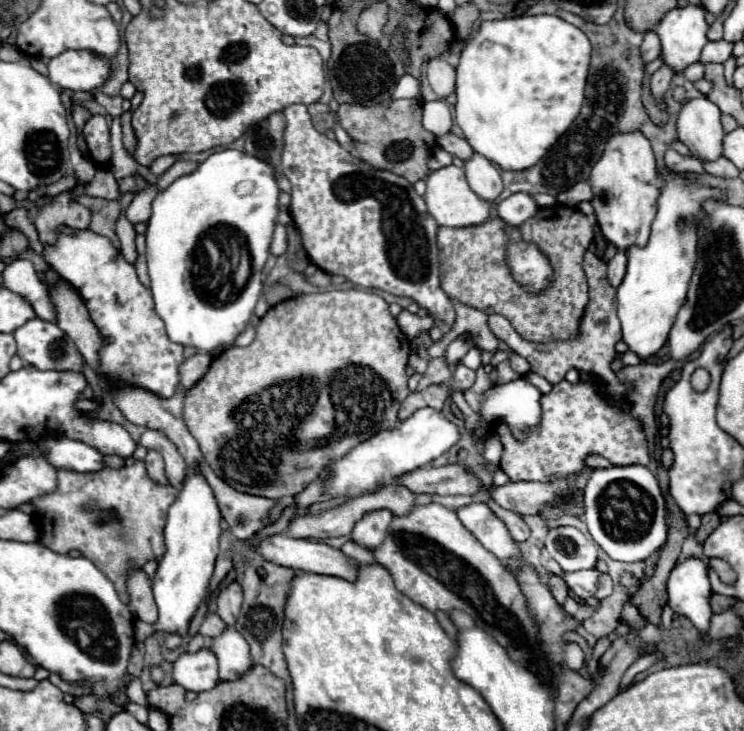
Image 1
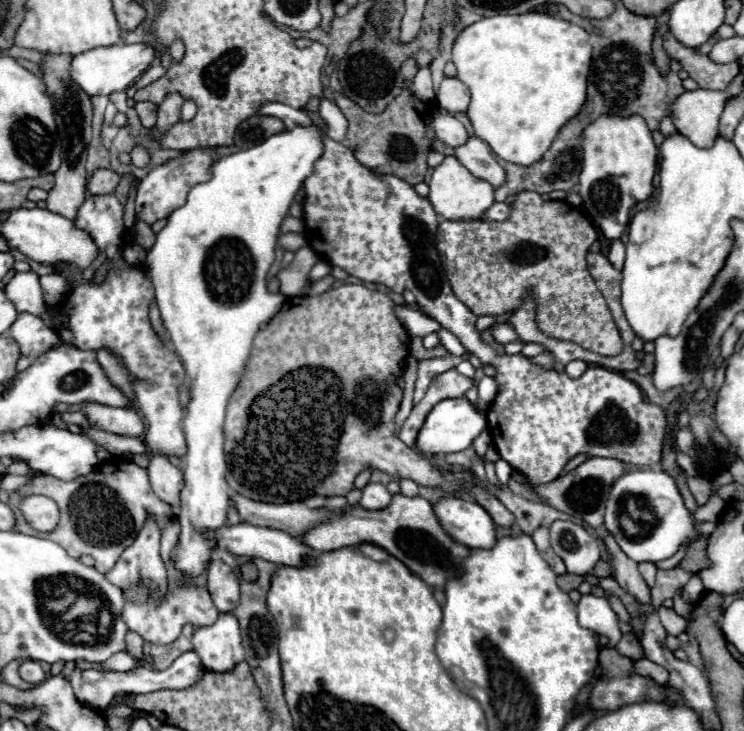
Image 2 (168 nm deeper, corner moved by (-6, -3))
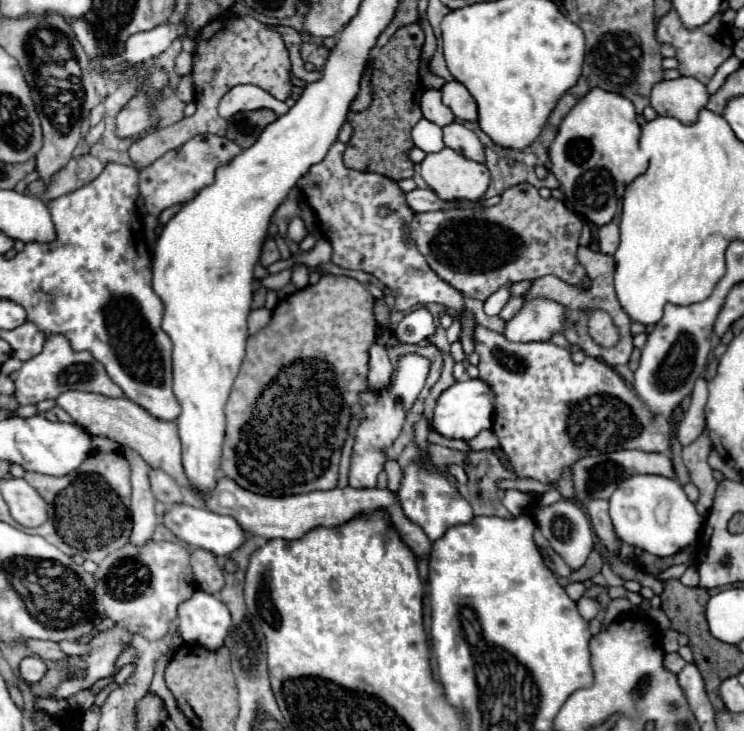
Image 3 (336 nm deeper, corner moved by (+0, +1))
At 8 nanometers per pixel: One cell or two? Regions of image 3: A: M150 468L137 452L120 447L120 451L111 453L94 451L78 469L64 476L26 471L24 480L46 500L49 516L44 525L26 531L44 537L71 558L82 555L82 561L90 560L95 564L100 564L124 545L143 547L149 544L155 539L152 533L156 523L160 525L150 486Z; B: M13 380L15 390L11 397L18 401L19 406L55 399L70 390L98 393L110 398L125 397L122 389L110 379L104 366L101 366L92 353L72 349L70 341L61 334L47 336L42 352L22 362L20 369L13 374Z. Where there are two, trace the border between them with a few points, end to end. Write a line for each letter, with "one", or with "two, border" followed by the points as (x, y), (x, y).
A: two, border (120, 451), (130, 465), (130, 519), (132, 525), (128, 537), (129, 543)
B: one

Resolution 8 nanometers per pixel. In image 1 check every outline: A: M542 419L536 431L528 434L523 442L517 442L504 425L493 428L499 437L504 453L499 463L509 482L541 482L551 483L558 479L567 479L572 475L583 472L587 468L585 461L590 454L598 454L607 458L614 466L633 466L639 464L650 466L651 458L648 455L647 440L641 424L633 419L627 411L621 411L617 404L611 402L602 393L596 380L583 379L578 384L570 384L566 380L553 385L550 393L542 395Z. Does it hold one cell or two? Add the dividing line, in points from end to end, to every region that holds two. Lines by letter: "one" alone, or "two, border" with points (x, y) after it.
A: one

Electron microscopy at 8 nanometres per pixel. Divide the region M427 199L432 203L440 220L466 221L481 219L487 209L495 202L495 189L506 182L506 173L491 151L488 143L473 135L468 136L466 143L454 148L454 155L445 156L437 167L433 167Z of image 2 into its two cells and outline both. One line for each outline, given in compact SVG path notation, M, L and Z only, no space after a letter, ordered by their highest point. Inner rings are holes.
M473 135L466 143L454 148L454 157L480 180L486 181L496 189L506 182L506 173L491 151L488 143Z
M454 155L445 156L437 167L433 167L427 199L432 203L440 220L466 221L481 219L495 202L495 189L484 180L472 175Z

